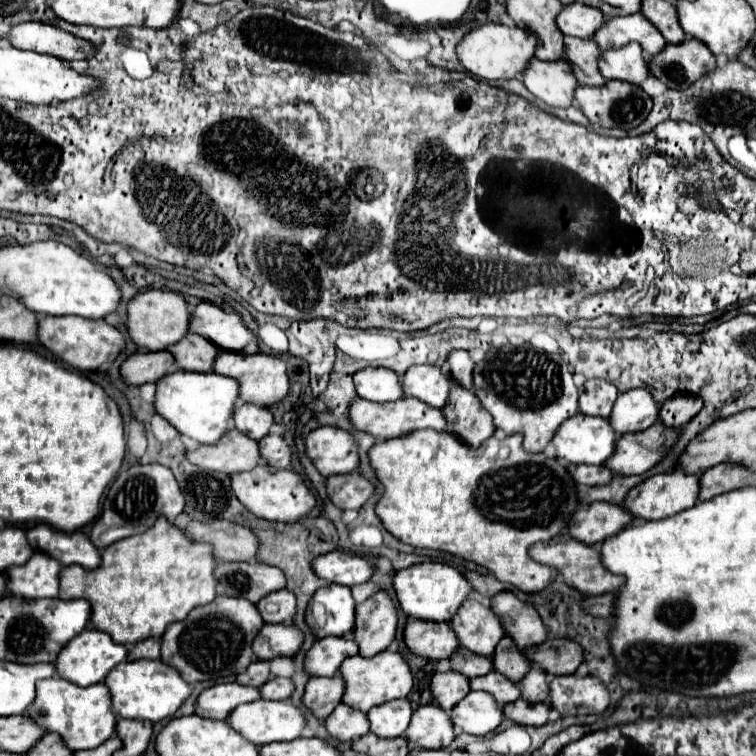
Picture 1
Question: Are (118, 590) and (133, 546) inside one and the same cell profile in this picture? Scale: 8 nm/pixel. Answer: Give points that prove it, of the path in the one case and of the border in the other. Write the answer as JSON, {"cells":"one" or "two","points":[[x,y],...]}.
{"cells":"one","points":[[120,591]]}

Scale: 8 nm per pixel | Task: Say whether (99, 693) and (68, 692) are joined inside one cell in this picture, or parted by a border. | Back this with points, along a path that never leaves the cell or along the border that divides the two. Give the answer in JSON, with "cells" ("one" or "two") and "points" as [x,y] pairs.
{"cells":"one","points":[[72,702]]}

